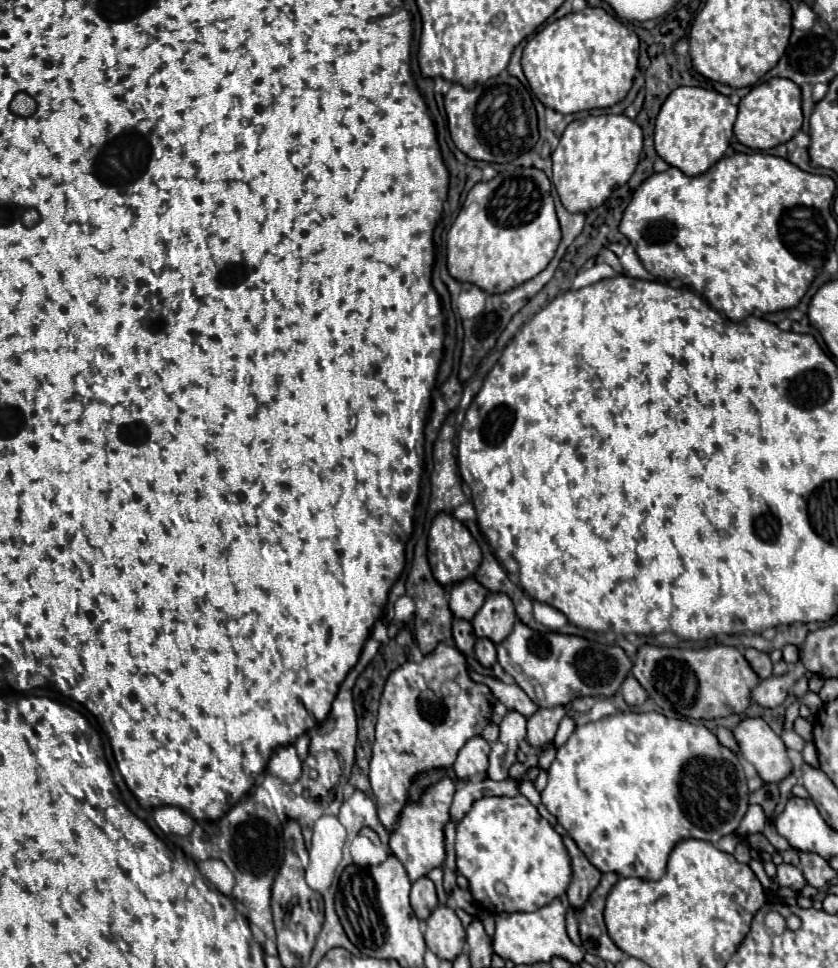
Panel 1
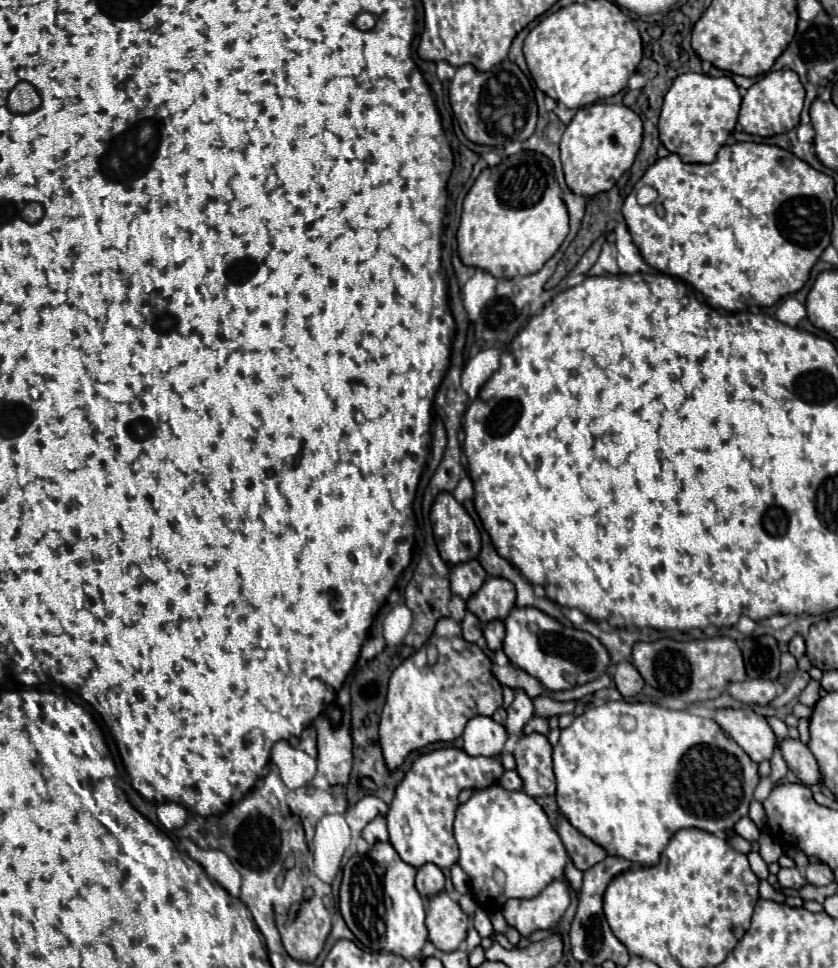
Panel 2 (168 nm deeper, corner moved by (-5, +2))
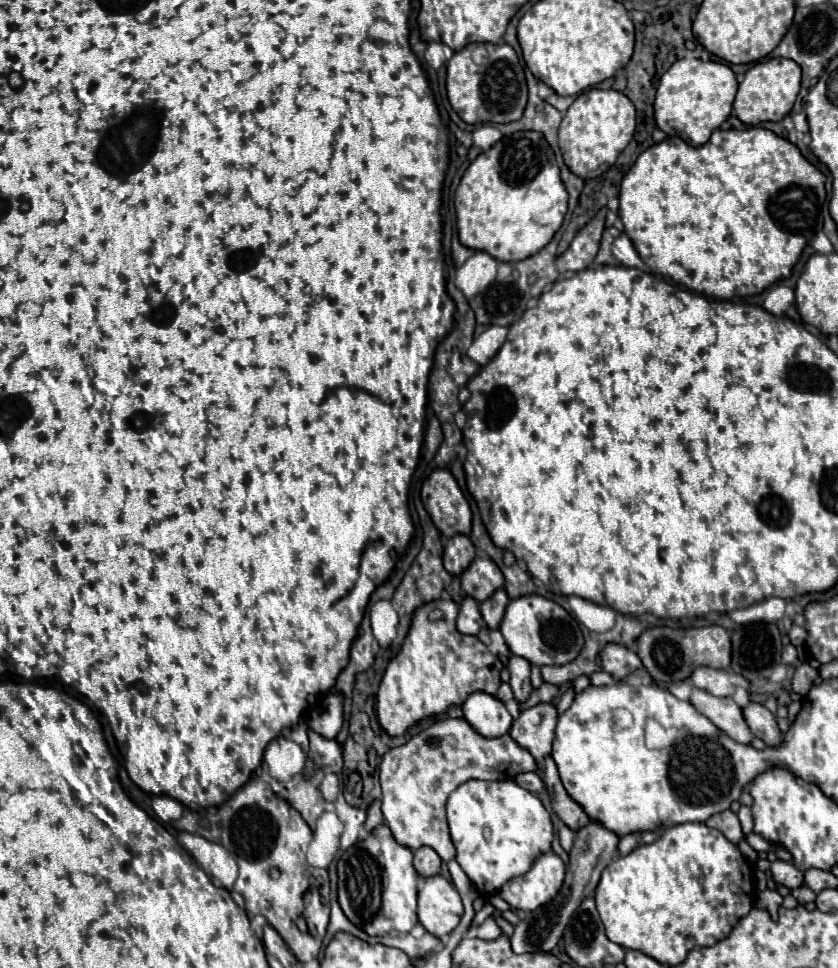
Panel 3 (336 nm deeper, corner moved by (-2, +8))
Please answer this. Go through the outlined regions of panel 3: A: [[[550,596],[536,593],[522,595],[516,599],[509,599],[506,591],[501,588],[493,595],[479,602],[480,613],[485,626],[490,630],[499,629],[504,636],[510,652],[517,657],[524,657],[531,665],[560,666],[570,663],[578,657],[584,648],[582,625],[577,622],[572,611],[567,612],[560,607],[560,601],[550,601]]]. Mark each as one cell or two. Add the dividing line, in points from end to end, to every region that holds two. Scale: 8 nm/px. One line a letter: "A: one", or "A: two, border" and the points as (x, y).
A: two, border (511, 600), (505, 606), (505, 611), (499, 622), (499, 628)

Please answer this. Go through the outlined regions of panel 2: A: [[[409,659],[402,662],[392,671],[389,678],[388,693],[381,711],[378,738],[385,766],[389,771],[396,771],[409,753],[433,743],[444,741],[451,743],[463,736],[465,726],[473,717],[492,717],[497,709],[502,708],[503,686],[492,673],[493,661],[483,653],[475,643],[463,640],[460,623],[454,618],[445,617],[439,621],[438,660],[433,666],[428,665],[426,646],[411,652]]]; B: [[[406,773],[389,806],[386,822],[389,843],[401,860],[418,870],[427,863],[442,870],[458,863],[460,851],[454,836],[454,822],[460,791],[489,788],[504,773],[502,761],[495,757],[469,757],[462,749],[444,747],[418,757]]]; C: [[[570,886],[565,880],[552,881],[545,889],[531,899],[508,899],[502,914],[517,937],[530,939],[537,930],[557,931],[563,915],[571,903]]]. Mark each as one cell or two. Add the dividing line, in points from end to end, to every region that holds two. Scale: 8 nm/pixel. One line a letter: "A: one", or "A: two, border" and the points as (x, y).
A: one
B: one
C: one

